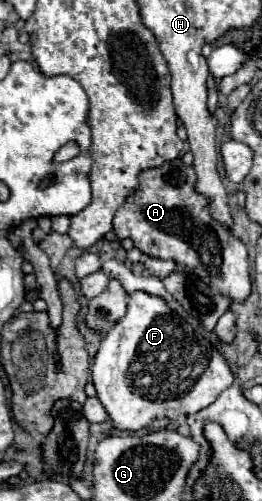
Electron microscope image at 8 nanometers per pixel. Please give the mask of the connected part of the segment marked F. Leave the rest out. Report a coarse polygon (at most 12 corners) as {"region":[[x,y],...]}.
{"region":[[164,298],[128,312],[92,364],[110,422],[194,414],[234,382]]}

